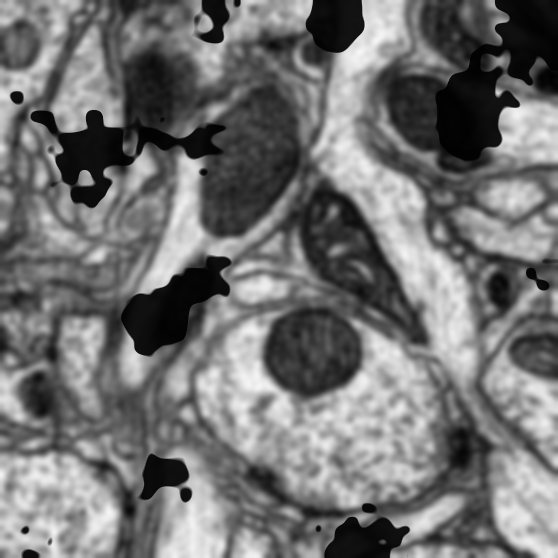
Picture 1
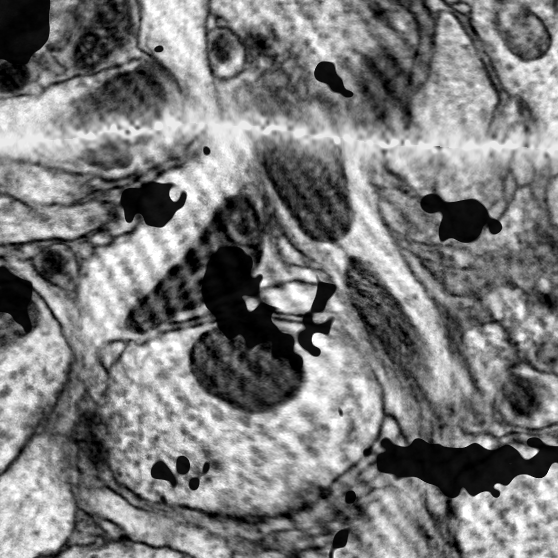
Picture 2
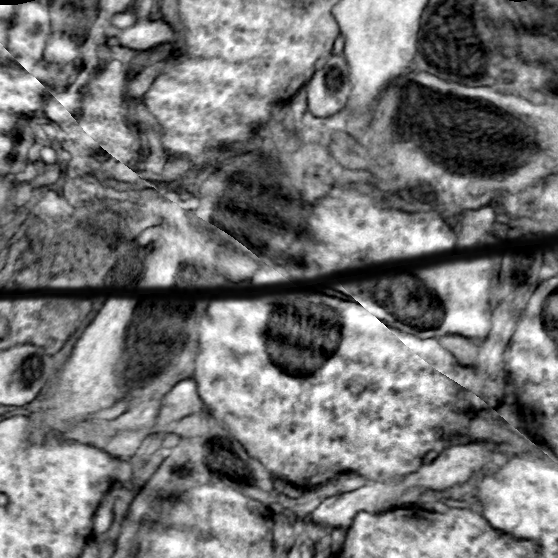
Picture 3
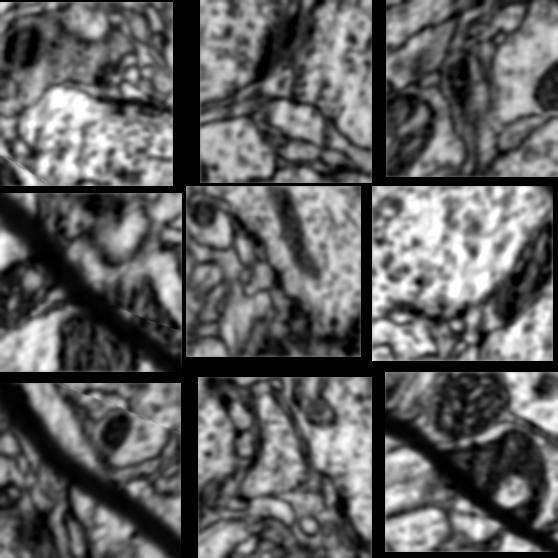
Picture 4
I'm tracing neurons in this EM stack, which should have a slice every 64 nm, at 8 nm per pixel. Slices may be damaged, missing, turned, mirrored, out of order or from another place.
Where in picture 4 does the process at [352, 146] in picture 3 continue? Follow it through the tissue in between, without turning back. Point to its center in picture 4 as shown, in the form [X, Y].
[206, 277]

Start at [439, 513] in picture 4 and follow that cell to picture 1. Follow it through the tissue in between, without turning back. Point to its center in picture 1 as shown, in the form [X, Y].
[512, 199]

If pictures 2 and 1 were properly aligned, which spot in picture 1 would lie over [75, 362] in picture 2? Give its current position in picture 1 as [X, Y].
[478, 389]

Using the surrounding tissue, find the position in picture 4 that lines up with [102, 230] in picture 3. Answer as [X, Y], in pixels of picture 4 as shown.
[34, 49]

